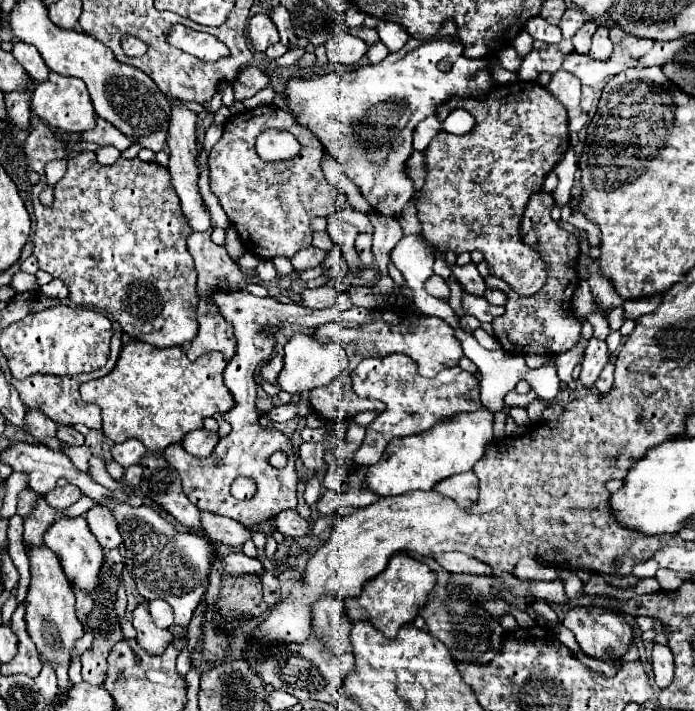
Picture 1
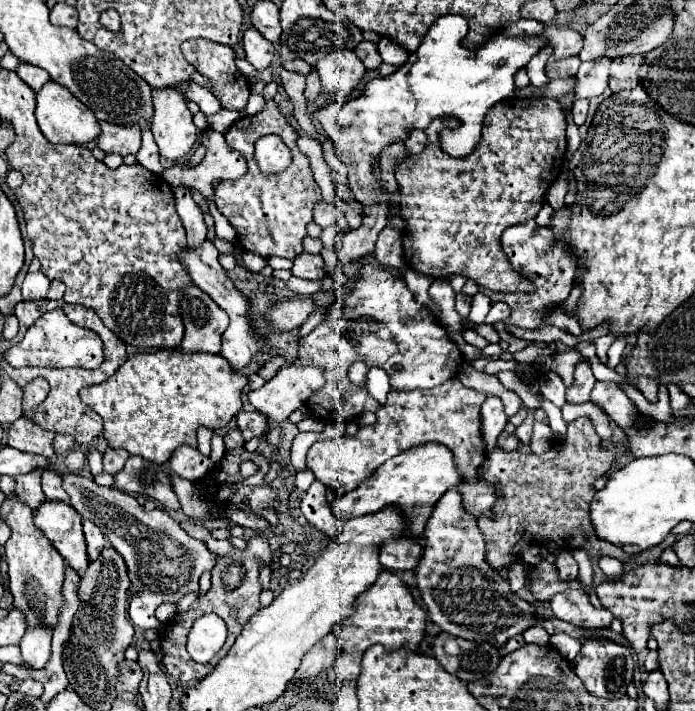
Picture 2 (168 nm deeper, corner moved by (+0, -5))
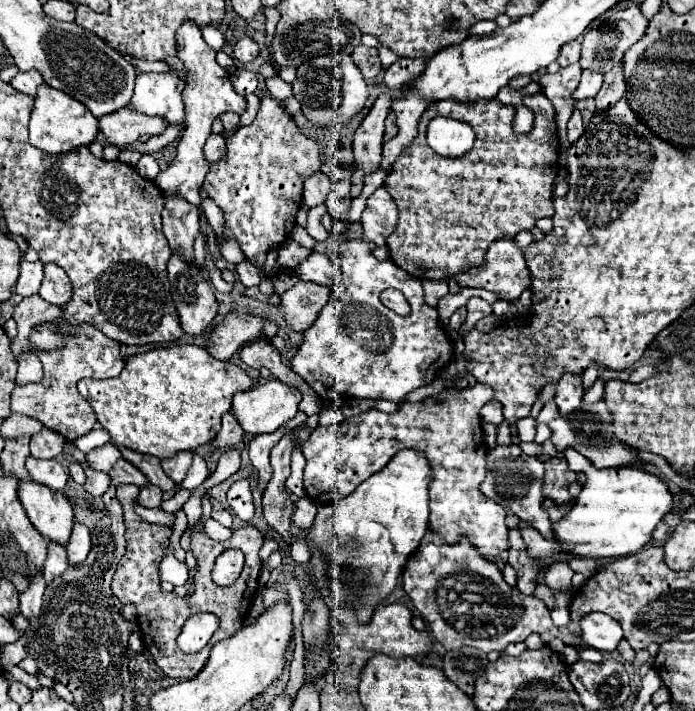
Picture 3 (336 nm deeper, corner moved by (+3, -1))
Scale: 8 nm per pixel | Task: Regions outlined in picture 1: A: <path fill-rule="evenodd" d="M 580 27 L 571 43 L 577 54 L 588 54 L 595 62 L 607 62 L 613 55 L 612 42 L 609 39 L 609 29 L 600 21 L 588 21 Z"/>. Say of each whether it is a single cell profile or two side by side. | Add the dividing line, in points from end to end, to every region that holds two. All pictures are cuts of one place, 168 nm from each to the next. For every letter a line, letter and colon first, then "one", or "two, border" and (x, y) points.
A: two, border (600, 22), (590, 39), (587, 53)

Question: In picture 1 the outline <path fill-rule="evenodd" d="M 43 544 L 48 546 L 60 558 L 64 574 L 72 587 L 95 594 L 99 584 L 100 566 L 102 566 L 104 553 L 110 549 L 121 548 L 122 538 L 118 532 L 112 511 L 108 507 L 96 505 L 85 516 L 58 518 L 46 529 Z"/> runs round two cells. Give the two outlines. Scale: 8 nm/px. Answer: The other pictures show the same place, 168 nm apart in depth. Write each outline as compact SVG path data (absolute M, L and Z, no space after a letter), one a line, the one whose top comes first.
M96 505L85 513L85 518L89 530L92 531L104 552L123 546L116 521L108 507Z
M58 515L58 518L46 529L43 544L58 555L64 574L74 589L79 588L89 594L95 594L105 552L97 543L92 531L89 530L85 516L64 517Z

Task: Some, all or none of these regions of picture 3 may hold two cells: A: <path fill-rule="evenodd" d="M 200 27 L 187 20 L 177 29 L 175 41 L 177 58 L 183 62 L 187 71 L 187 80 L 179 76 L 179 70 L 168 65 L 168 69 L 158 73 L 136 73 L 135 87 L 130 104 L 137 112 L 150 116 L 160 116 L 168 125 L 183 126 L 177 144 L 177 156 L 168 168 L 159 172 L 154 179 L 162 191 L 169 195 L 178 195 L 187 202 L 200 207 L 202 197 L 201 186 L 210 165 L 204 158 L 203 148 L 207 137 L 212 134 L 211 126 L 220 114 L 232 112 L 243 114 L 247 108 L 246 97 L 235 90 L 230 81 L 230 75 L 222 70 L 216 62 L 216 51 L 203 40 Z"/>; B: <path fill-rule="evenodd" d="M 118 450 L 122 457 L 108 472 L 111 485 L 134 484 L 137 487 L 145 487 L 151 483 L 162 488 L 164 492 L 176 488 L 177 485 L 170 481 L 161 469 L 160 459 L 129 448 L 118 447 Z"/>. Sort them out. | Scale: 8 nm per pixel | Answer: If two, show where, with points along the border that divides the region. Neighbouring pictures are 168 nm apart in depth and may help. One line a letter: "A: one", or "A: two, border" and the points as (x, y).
A: two, border (184, 82), (181, 92), (184, 107), (183, 125)
B: two, border (121, 457), (132, 463), (150, 482)

